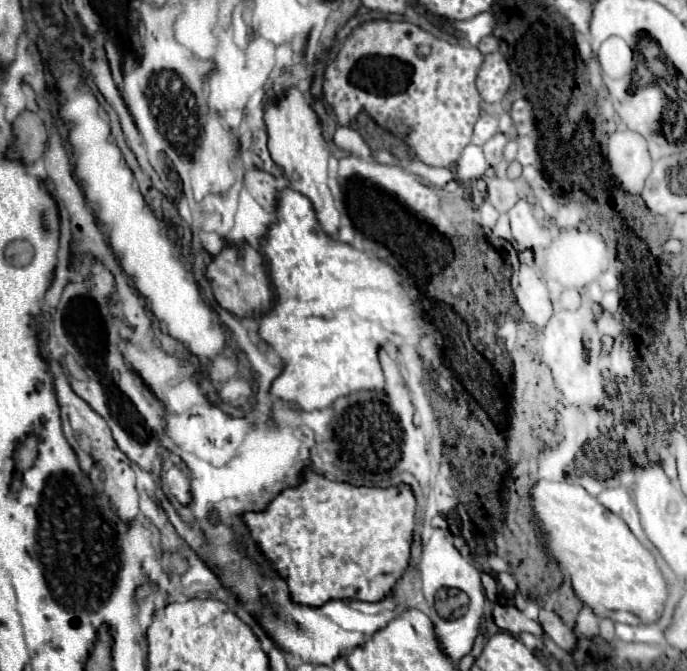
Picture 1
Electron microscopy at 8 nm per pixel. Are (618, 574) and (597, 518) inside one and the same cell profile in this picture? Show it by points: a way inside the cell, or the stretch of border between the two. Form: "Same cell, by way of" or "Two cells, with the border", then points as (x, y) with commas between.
Same cell, by way of (607, 546)

